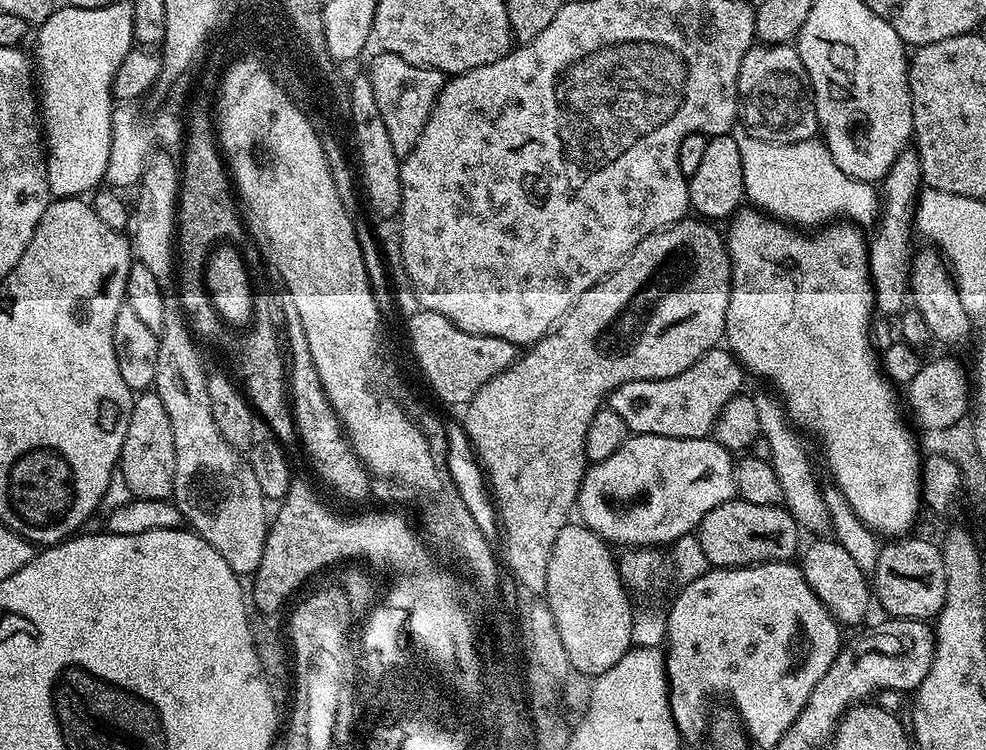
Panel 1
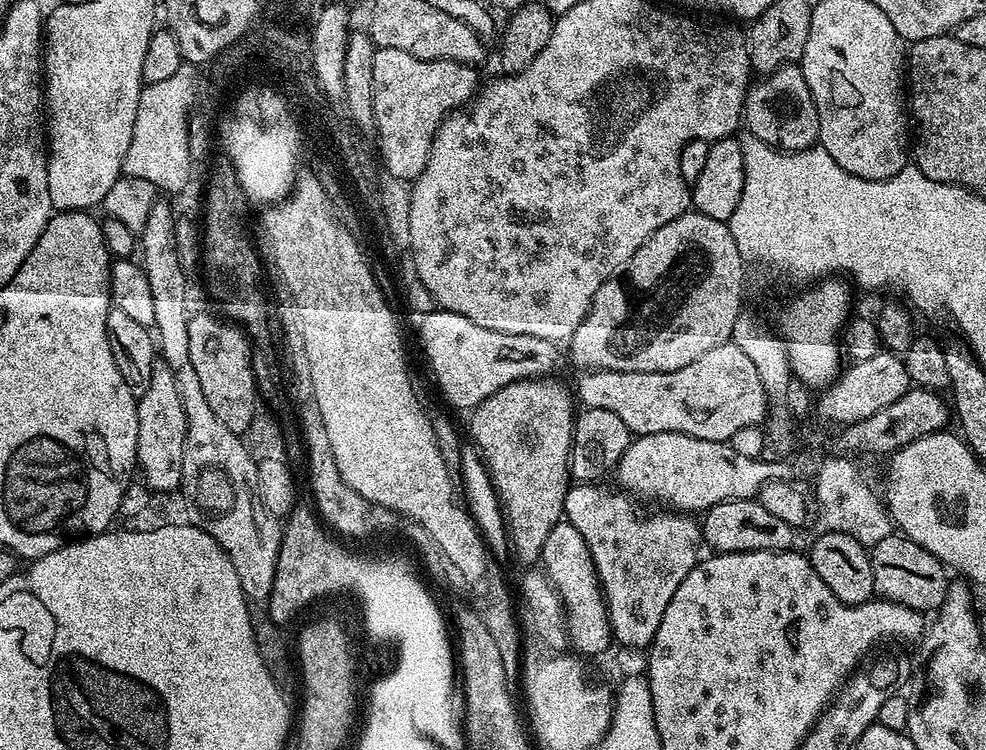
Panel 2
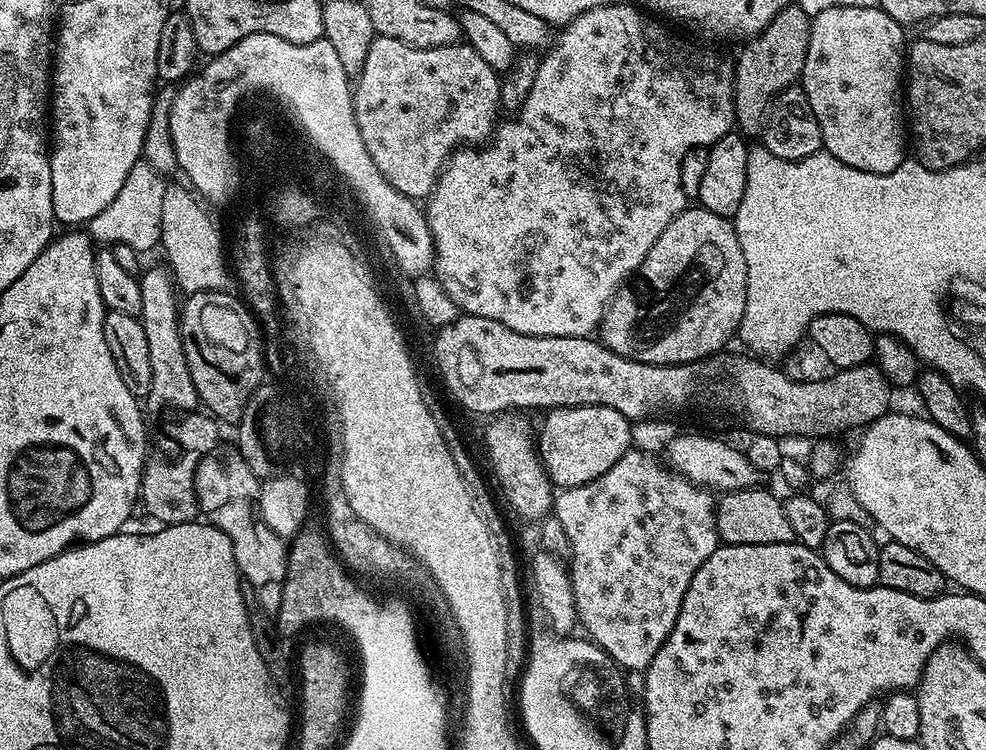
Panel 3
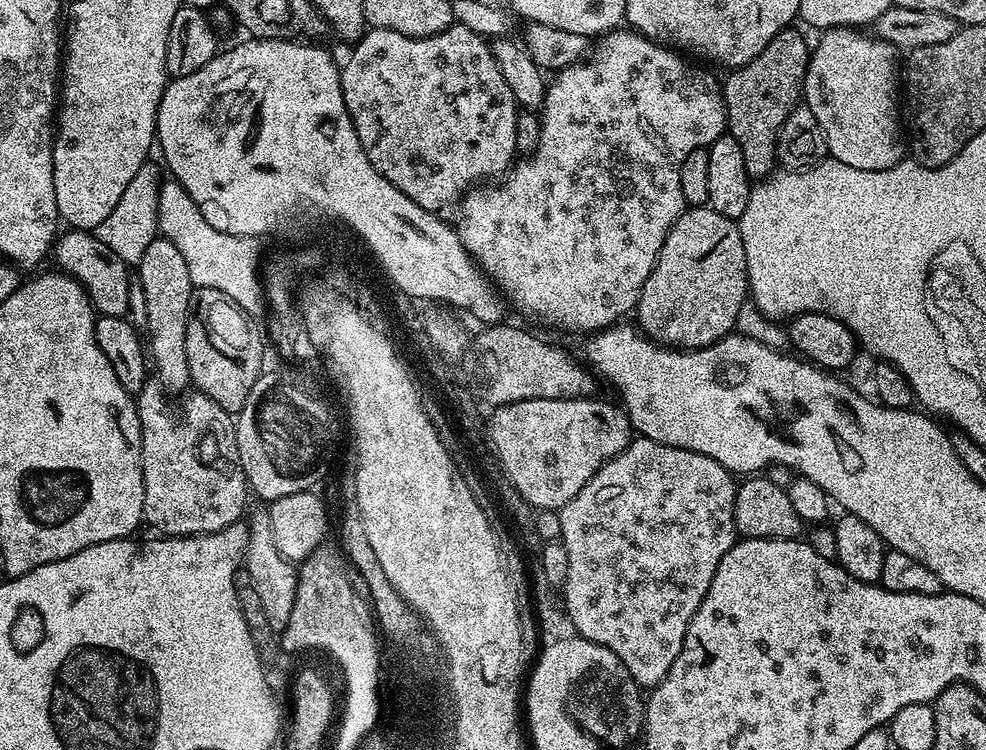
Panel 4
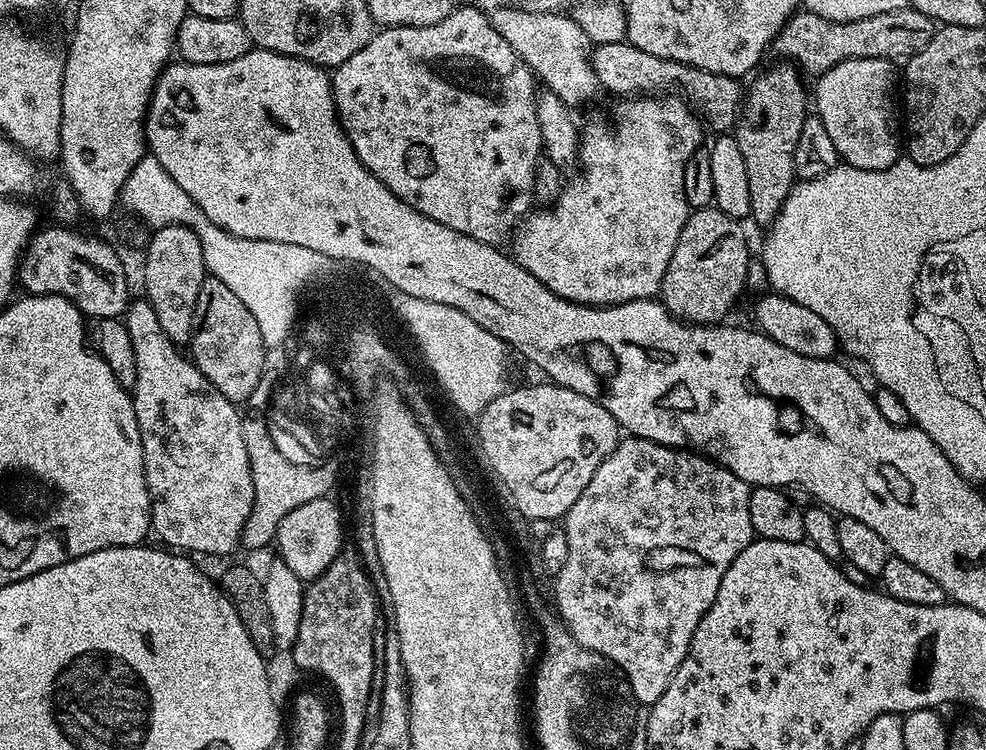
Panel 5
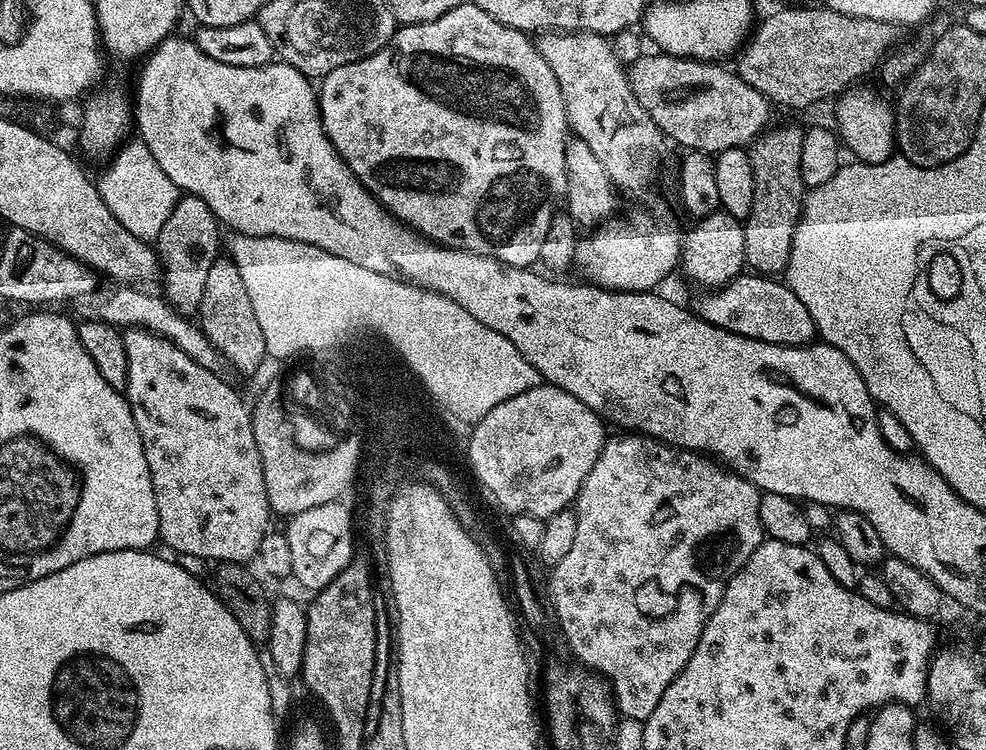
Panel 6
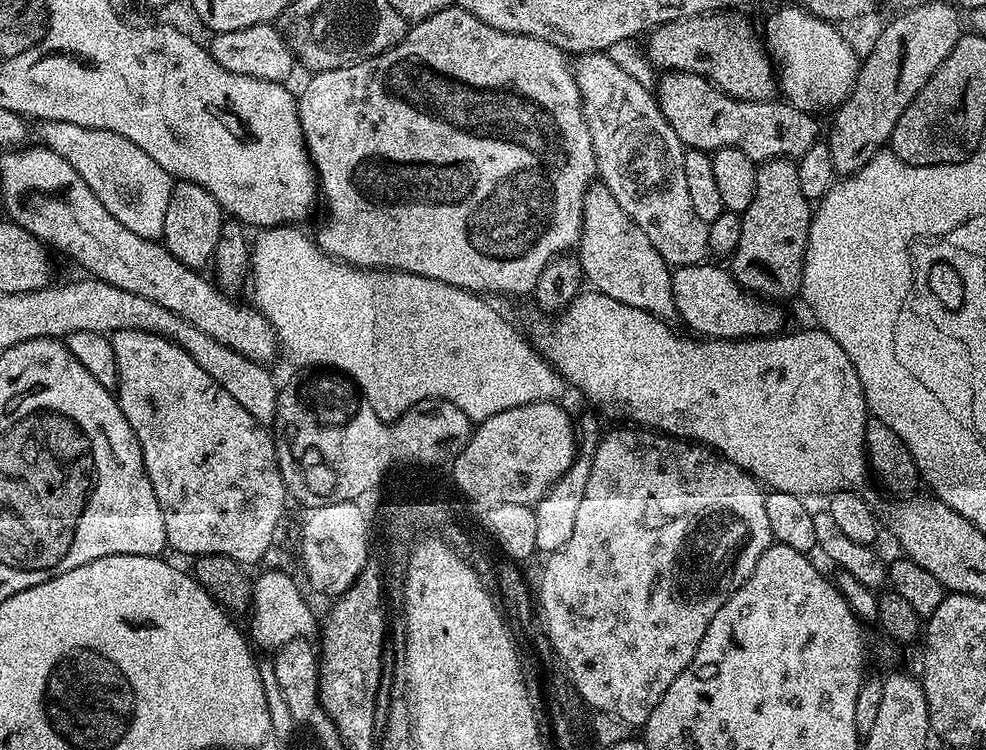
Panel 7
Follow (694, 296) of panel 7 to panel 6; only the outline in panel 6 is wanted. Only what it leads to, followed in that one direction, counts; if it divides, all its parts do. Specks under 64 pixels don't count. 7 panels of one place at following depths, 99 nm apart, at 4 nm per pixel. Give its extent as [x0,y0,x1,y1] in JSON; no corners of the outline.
[696,274,817,346]

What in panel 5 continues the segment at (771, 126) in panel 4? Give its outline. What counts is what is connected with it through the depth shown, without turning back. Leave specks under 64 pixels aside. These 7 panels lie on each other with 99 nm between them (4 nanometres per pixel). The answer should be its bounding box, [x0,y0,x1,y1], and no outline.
[734,63,810,226]

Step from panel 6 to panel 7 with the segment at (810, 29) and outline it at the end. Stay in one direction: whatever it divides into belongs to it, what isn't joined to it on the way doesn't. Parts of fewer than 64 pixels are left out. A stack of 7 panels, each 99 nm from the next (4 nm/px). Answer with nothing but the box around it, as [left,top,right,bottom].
[646,14,778,100]

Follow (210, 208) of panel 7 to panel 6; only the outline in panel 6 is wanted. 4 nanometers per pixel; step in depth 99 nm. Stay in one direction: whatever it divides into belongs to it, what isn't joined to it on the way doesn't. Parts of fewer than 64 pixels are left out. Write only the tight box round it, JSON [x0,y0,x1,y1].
[154,195,222,318]

